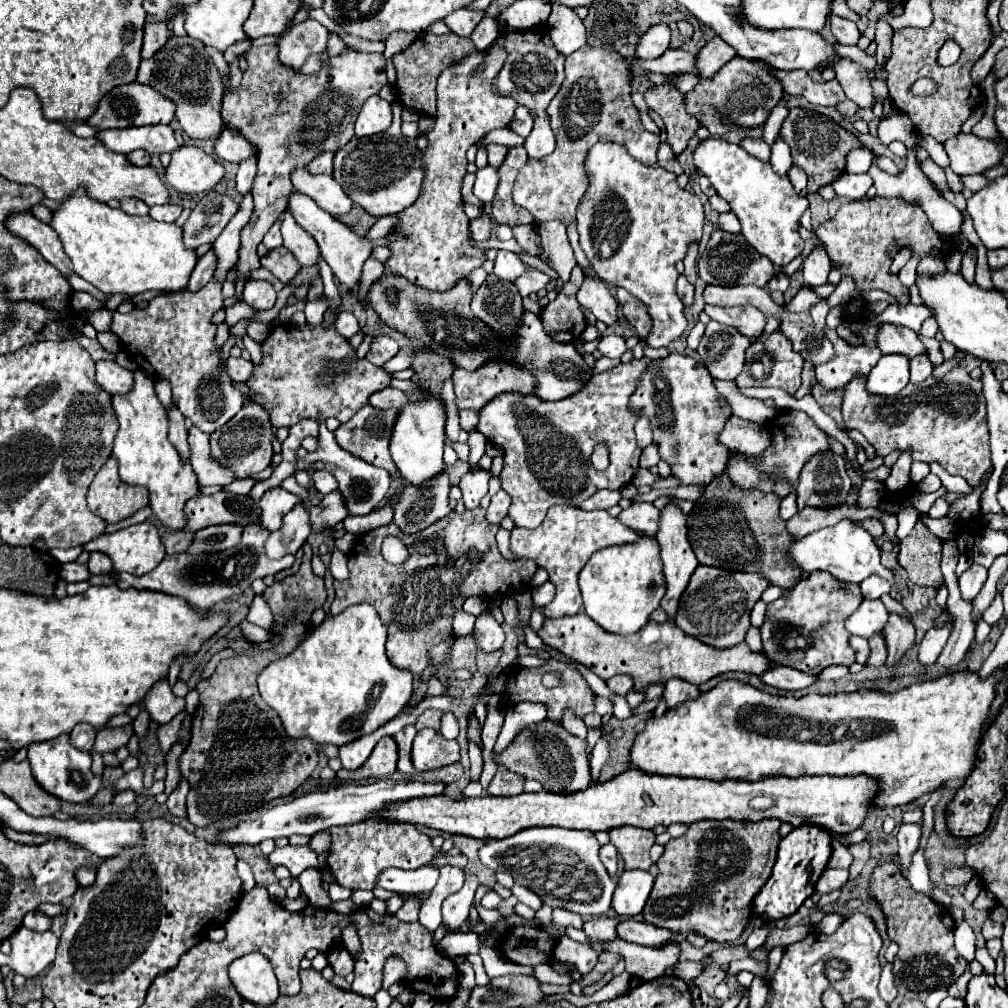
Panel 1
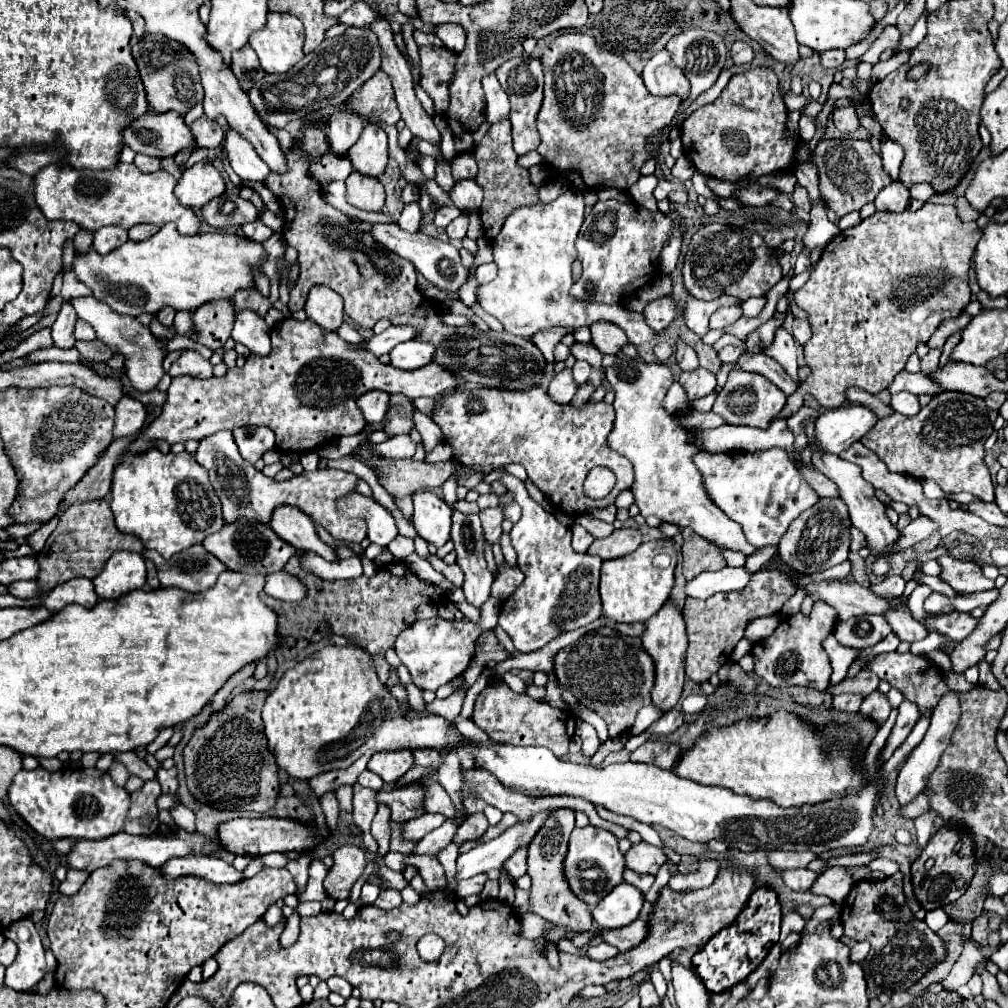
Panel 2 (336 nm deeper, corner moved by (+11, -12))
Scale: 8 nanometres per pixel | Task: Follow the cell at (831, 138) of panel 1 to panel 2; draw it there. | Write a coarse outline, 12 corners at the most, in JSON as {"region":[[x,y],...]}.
{"region":[[822,139],[814,153],[820,195],[838,217],[890,185],[868,141]]}

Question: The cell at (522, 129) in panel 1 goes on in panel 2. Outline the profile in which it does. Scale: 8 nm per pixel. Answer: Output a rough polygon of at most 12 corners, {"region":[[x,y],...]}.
{"region":[[496,75],[482,79],[486,119],[508,119],[508,95]]}

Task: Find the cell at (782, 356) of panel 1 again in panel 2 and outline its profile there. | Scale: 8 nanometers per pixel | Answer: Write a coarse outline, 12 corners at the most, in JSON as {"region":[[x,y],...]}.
{"region":[[732,369],[712,411],[728,425],[768,429],[786,395]]}

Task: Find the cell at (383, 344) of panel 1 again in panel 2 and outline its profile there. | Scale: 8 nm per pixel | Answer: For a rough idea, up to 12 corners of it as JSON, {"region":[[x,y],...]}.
{"region":[[426,341],[400,343],[390,363],[400,369],[428,365],[436,347]]}

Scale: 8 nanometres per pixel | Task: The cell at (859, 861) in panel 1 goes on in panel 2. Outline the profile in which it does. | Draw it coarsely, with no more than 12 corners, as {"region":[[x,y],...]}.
{"region":[[844,867],[826,869],[810,893],[828,895],[842,903],[854,879]]}

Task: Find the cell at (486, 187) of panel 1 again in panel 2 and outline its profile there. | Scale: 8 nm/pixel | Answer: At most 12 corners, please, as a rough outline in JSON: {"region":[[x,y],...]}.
{"region":[[460,215],[446,227],[450,239],[464,239],[468,217]]}

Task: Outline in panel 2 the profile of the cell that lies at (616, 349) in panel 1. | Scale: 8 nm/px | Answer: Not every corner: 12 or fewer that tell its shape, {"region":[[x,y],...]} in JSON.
{"region":[[576,361],[572,367],[578,387],[588,381],[590,367],[586,361]]}

